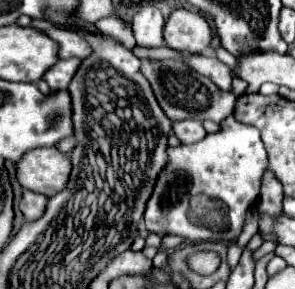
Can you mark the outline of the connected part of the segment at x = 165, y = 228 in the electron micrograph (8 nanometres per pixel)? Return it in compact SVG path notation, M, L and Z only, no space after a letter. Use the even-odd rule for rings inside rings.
M230 116L218 134L208 134L196 144L168 148L168 156L170 162L160 172L144 212L146 228L160 236L178 234L190 242L234 242L244 228L246 212L258 198L262 174L268 168L268 154L258 130Z

